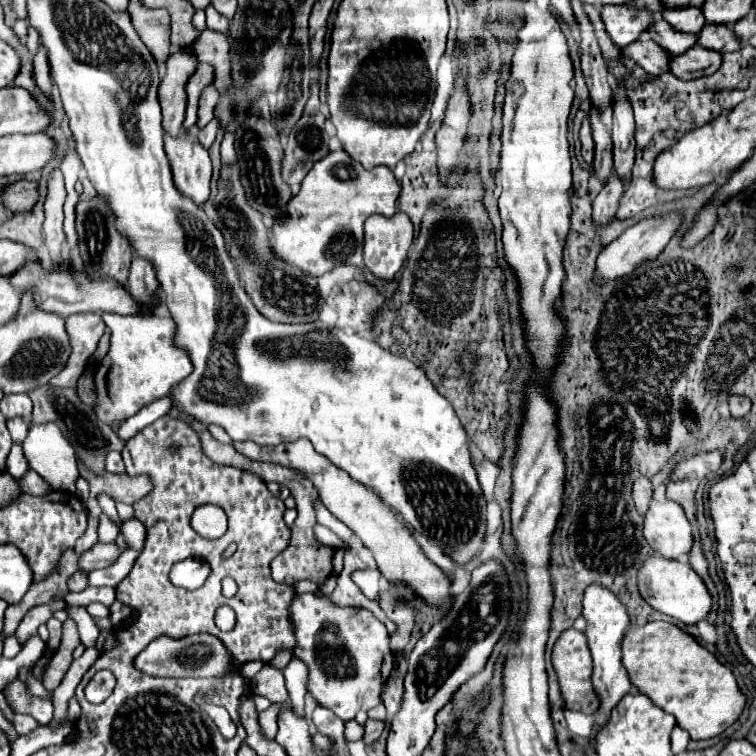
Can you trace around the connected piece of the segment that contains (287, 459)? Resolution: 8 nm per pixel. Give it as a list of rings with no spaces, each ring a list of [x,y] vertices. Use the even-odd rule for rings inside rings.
[[[298,439],[294,443],[276,445],[276,447],[260,447],[260,445],[242,447],[242,443],[234,443],[234,449],[250,459],[280,463],[308,475],[314,481],[320,499],[328,507],[328,511],[336,515],[344,525],[348,525],[362,539],[362,543],[374,553],[374,559],[380,571],[384,573],[384,577],[390,583],[404,583],[404,585],[408,583],[408,587],[412,587],[428,605],[438,609],[436,611],[438,615],[442,615],[440,613],[442,605],[452,601],[448,595],[450,581],[446,579],[446,575],[424,555],[424,551],[414,541],[412,533],[402,523],[398,523],[394,513],[390,513],[374,493],[370,493],[362,483],[350,479],[348,473],[340,471],[338,467],[332,467],[332,463],[324,455],[318,455],[314,451],[308,439]]]

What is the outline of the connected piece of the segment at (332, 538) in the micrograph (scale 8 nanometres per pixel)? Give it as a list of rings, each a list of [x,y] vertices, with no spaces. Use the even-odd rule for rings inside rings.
[[[316,525],[316,537],[318,541],[322,541],[324,545],[334,545],[334,547],[345,550],[349,545],[340,539],[338,535],[334,535],[330,529],[322,527],[322,525]]]

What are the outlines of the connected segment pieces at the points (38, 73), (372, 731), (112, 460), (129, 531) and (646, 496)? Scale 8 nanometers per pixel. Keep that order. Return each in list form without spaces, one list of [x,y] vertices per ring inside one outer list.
[[[40,44],[37,54],[33,59],[35,79],[38,85],[50,93],[50,79],[49,79],[49,63],[47,59],[47,51],[42,44]]]
[[[368,721],[366,725],[364,725],[364,743],[366,745],[370,745],[370,743],[374,743],[378,737],[380,737],[380,733],[384,731],[384,723],[382,721]]]
[[[110,453],[106,457],[106,469],[110,473],[124,473],[124,463],[122,463],[122,455],[120,453]]]
[[[135,517],[129,519],[126,523],[122,523],[122,533],[126,537],[128,547],[136,550],[141,550],[144,547],[146,529]]]
[[[640,477],[640,479],[634,483],[634,487],[632,487],[632,497],[634,497],[634,505],[636,505],[638,513],[640,513],[640,515],[646,513],[648,503],[650,503],[650,499],[652,499],[652,485],[650,485],[650,481],[648,481],[646,477]]]

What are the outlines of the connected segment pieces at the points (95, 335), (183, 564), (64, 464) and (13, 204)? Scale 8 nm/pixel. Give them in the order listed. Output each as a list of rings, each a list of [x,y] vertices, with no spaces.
[[[78,313],[70,315],[66,319],[66,329],[70,335],[70,345],[72,345],[72,355],[64,371],[60,371],[50,385],[52,387],[76,387],[78,377],[84,371],[84,365],[88,357],[94,353],[102,333],[104,333],[104,321],[96,313]]]
[[[189,557],[172,567],[170,581],[184,589],[198,589],[204,585],[208,575],[210,575],[210,567],[208,563],[204,563],[204,559],[198,561],[198,559]]]
[[[44,423],[44,425],[32,425],[28,431],[28,437],[22,443],[24,457],[28,461],[28,467],[36,471],[54,491],[76,491],[76,479],[79,477],[79,470],[76,455],[72,445],[64,439],[60,429],[54,423]]]
[[[18,181],[10,185],[4,193],[4,205],[18,213],[18,211],[30,211],[38,203],[38,183],[34,181]]]

